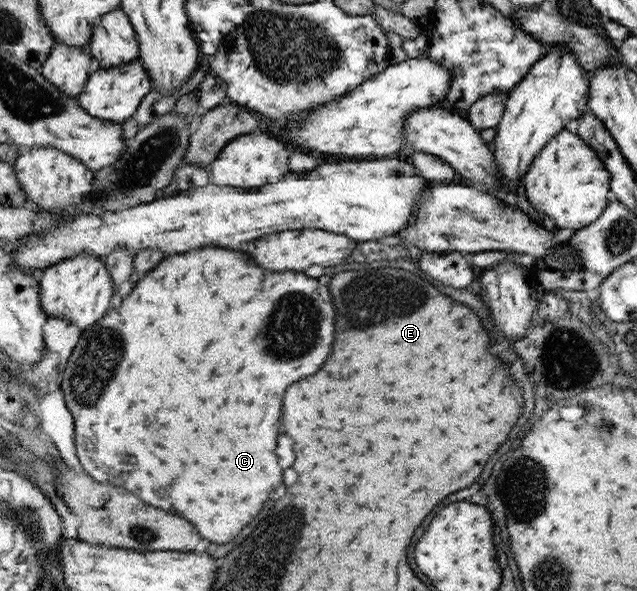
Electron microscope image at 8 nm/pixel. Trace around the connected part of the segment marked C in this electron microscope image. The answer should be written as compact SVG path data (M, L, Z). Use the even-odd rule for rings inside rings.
M204 247L190 251L190 255L170 255L142 277L128 297L118 299L114 309L110 309L100 323L83 332L63 374L62 387L76 418L79 457L84 468L96 480L112 481L111 484L120 485L140 499L146 499L146 503L154 503L154 507L162 507L164 511L190 519L190 523L202 531L202 537L212 543L228 543L262 511L268 495L282 483L282 467L278 463L278 455L274 453L280 431L282 397L290 383L310 377L326 361L334 341L334 298L330 295L329 286L320 285L316 278L296 271L272 275L270 271L256 267L244 253L222 247Z

